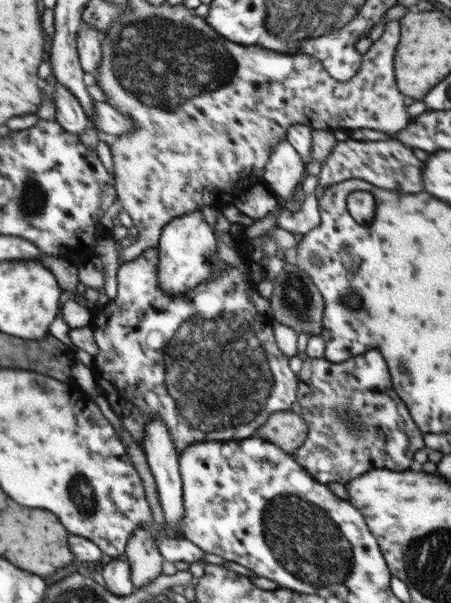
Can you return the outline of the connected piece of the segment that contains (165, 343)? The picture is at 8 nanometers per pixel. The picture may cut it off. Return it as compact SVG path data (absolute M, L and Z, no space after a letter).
M152 247L144 250L136 259L123 263L116 272L118 279L118 293L113 300L94 310L91 318L91 328L94 339L99 347L98 354L88 361L92 368L95 382L103 392L103 396L110 404L116 417L120 418L124 428L128 430L134 440L142 448L142 438L144 438L144 427L151 419L161 419L170 429L170 438L174 441L177 453L181 455L186 447L191 443L204 441L226 441L241 440L252 437L258 429L268 420L272 413L291 410L292 404L297 400L297 375L288 366L288 356L280 352L273 331L274 321L268 314L259 313L254 303L248 296L248 289L256 289L256 284L252 282L250 276L244 278L244 273L240 267L230 265L230 268L222 270L218 276L206 279L188 293L168 294L160 288L158 283L158 248Z

